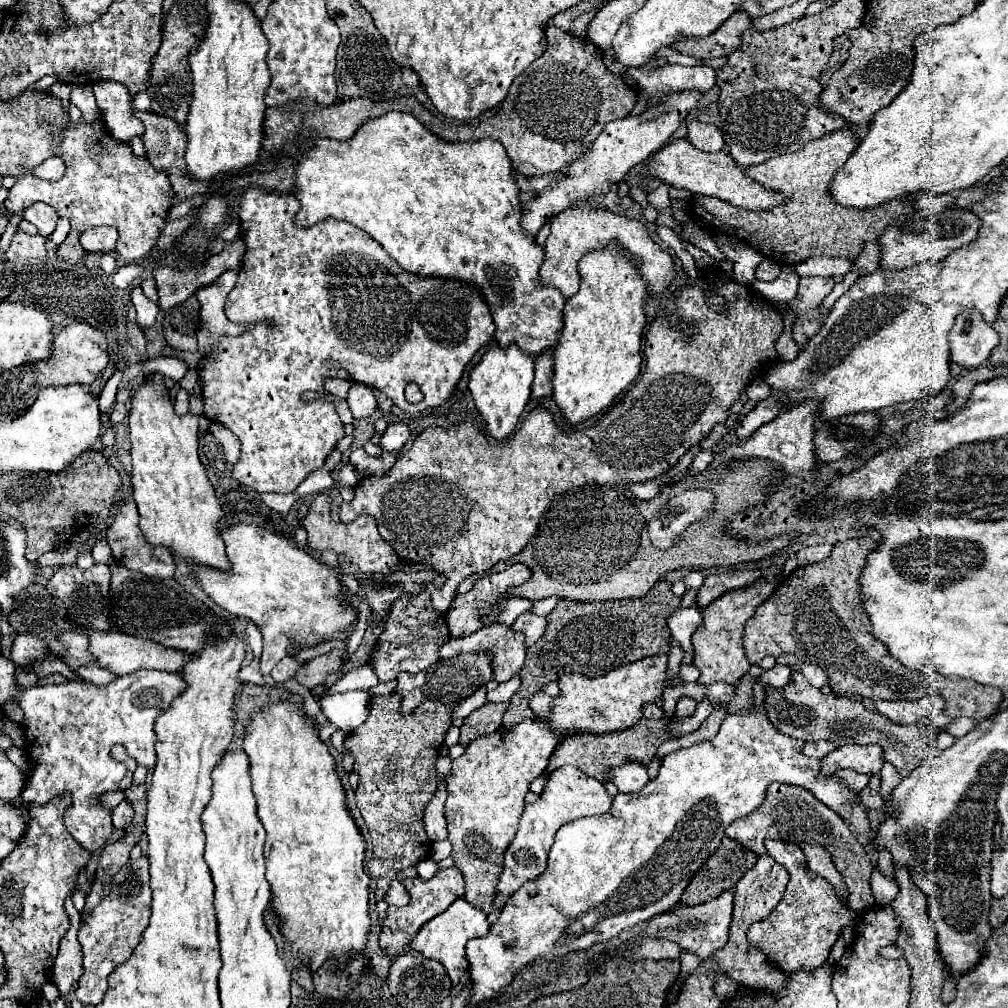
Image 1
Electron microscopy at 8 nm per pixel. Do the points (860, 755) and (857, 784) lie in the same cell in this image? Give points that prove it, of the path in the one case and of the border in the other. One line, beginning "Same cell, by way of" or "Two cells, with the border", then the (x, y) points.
Two cells, with the border (834, 775), (834, 773), (836, 771), (839, 771), (840, 769), (851, 769), (861, 774), (872, 775)

